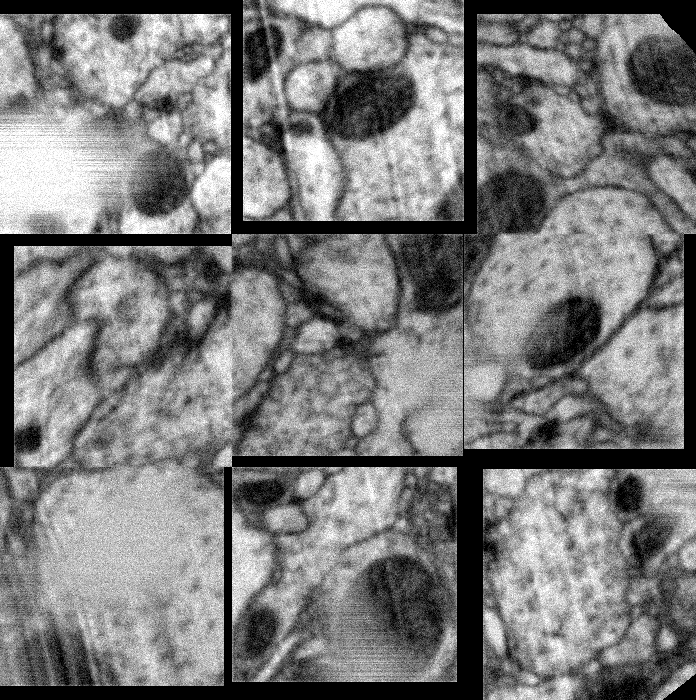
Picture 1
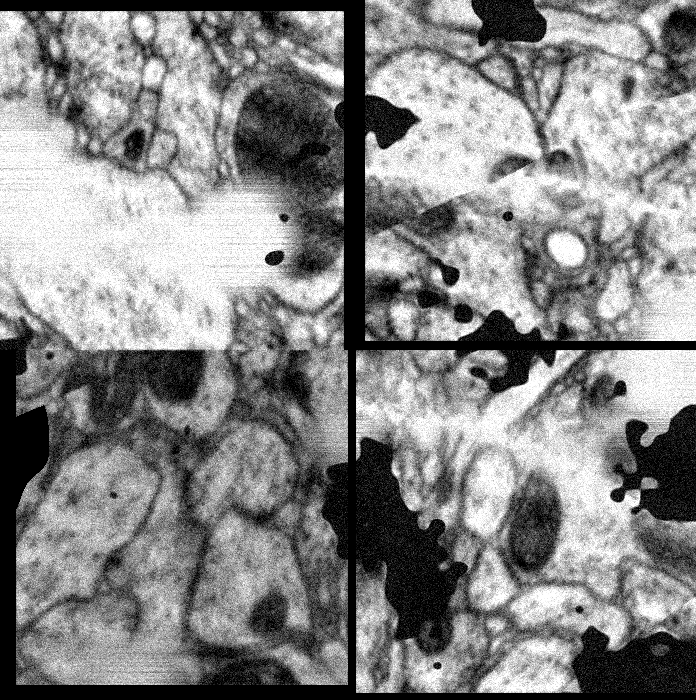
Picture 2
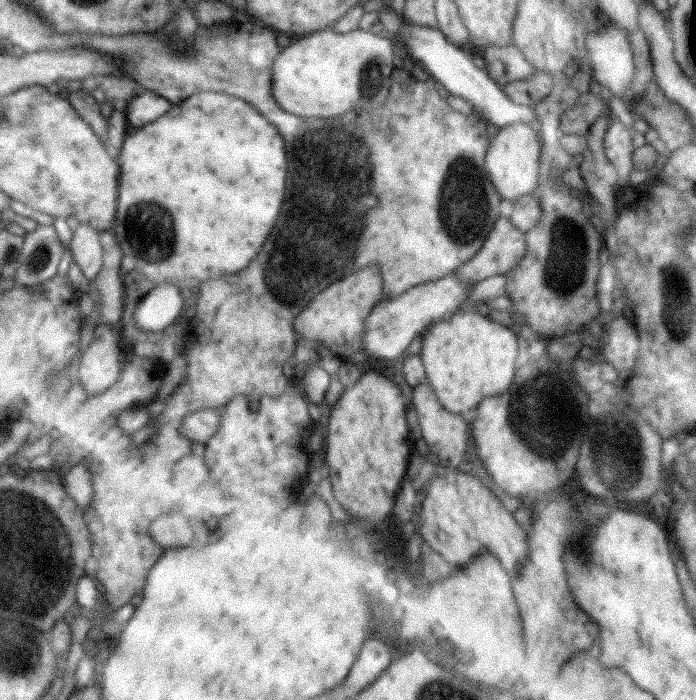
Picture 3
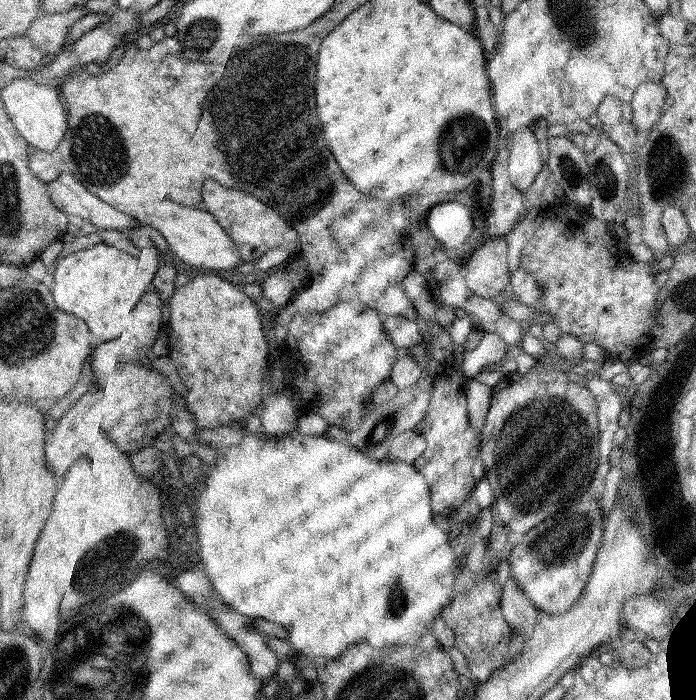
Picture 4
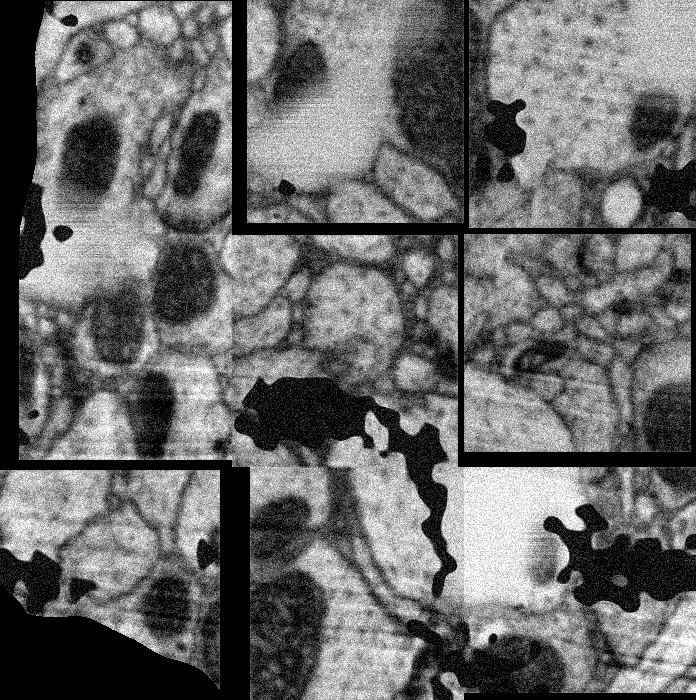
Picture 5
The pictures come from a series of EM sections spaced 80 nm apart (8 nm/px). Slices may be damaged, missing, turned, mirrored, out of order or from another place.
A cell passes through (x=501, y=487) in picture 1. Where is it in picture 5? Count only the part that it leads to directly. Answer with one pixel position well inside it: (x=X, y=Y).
(x=641, y=246)

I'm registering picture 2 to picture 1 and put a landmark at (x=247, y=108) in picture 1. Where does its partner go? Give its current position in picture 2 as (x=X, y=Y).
(x=468, y=660)

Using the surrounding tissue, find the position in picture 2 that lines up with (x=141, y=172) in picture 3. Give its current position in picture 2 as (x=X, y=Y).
(x=515, y=131)

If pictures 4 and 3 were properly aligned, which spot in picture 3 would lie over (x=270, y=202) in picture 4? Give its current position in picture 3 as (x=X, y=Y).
(x=322, y=282)

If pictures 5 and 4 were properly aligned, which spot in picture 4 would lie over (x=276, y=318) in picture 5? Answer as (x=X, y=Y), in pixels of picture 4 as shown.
(x=142, y=319)

